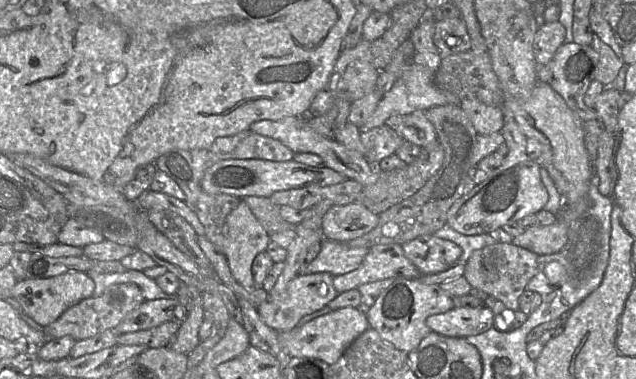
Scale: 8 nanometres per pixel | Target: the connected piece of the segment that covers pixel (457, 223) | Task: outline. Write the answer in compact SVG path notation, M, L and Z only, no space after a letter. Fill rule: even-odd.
M511 118L507 119L501 133L509 150L505 162L486 180L455 201L447 212L447 225L458 233L470 236L491 233L509 220L518 221L529 214L537 214L549 200L548 191L541 181L541 166L527 155L528 137Z

